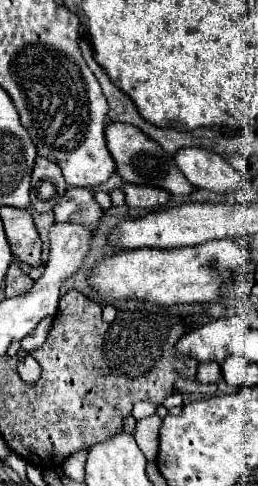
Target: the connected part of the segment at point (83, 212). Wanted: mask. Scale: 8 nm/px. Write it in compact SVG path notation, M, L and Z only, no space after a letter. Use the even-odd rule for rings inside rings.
M68 188L64 198L60 198L60 202L54 206L54 216L58 224L84 224L94 234L100 226L104 210L96 204L92 190Z

